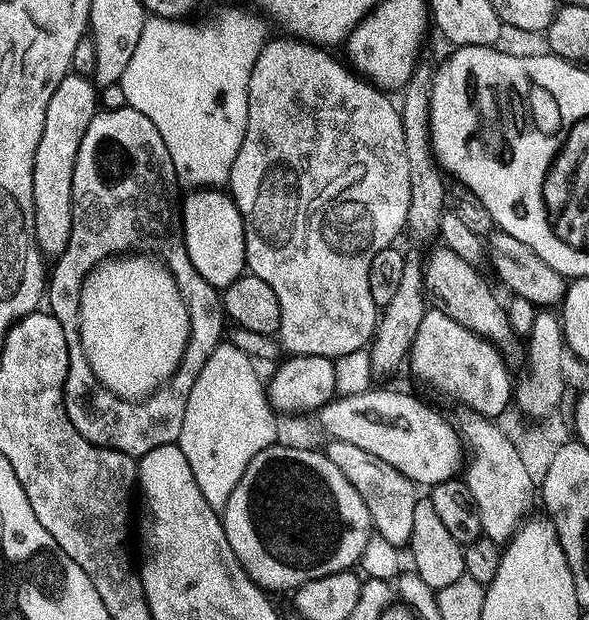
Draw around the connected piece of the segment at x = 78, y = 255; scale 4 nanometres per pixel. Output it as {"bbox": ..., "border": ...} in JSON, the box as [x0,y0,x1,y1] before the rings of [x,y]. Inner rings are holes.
{"bbox":[47,107,227,459],"border":[[[128,107],[120,108],[102,108],[97,112],[91,119],[91,127],[87,127],[87,135],[83,135],[83,143],[79,143],[73,176],[71,239],[67,239],[67,251],[55,258],[48,270],[47,309],[55,319],[59,319],[59,327],[63,327],[63,339],[67,339],[69,370],[65,380],[65,410],[69,422],[73,424],[75,431],[79,431],[79,435],[83,435],[83,439],[99,447],[123,451],[128,457],[139,459],[147,455],[147,451],[155,451],[155,447],[167,447],[177,443],[183,431],[183,414],[187,412],[187,398],[195,388],[195,379],[199,379],[199,371],[203,371],[207,359],[226,336],[227,318],[222,294],[214,285],[207,283],[207,279],[203,279],[199,271],[195,271],[195,263],[191,263],[191,255],[187,255],[185,232],[181,229],[182,202],[179,197],[177,201],[177,169],[163,143],[159,127],[155,127],[155,123],[151,123],[151,119],[147,119],[147,115],[139,111]],[[122,255],[152,255],[160,259],[177,281],[185,305],[189,308],[189,342],[177,372],[168,385],[158,389],[153,396],[142,397],[139,401],[116,397],[110,389],[103,387],[103,383],[99,383],[99,379],[85,364],[85,352],[79,331],[79,299],[85,276],[93,270],[96,262]]]}

